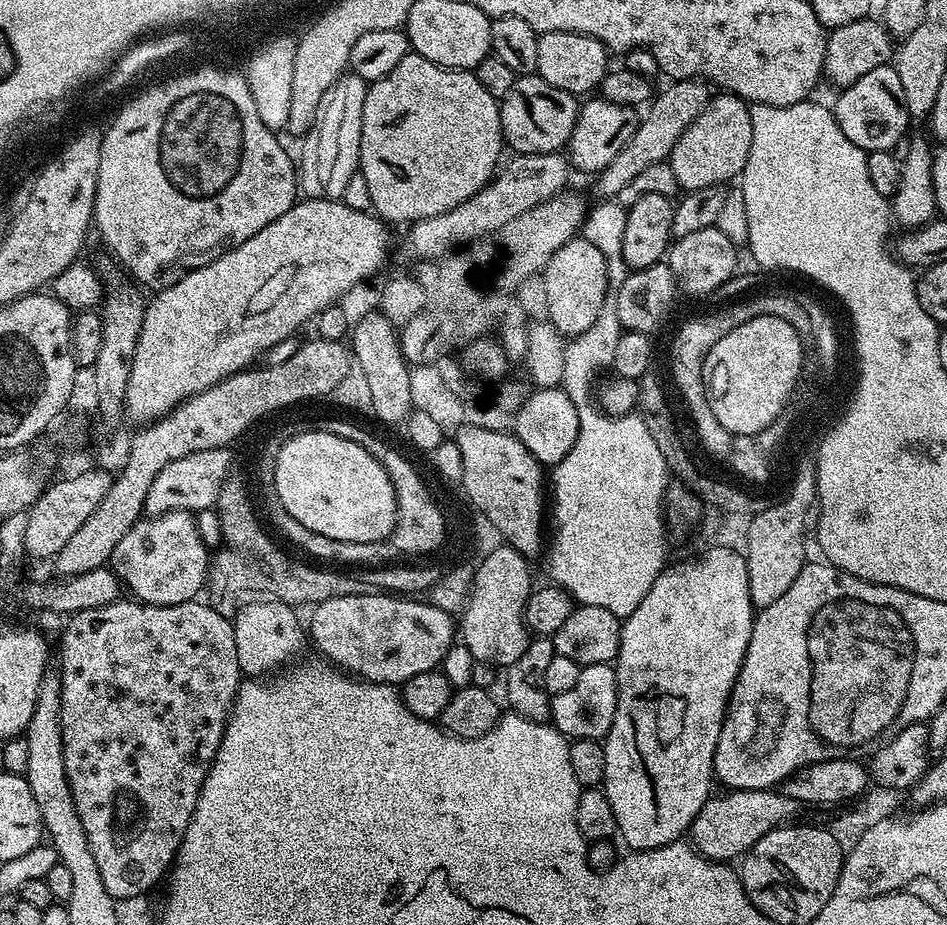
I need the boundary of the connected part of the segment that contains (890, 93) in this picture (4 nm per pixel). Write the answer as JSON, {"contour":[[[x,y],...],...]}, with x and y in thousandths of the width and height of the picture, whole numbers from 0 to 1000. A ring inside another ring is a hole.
{"contour":[[[941,68],[910,80],[906,89],[894,92],[881,111],[881,124],[889,145],[911,164],[936,164],[945,161],[949,151],[956,150],[961,126],[955,114],[952,89]]]}

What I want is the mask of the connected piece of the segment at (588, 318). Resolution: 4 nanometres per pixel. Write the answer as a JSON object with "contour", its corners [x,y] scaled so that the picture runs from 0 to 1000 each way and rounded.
{"contour":[[[609,257],[598,262],[593,270],[585,274],[572,296],[577,301],[581,349],[597,365],[615,361],[615,357],[620,357],[631,345],[636,331],[644,320],[640,279],[628,266],[623,266],[623,262]]]}

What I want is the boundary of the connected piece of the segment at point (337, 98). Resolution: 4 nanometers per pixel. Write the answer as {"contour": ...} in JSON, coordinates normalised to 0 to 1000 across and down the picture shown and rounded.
{"contour":[[[359,82],[344,97],[336,114],[332,136],[320,148],[315,172],[315,199],[322,213],[331,216],[358,216],[365,205],[365,197],[377,189],[380,181],[382,154],[382,115],[386,110],[389,91],[380,82]]]}

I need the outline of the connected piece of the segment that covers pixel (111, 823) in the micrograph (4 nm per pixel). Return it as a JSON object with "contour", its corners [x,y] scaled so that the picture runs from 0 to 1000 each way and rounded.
{"contour":[[[127,646],[121,652],[112,655],[103,655],[102,658],[89,658],[80,663],[73,669],[72,676],[68,679],[68,684],[63,688],[63,736],[65,737],[65,755],[63,756],[63,785],[65,787],[65,798],[68,799],[68,823],[70,824],[70,837],[78,858],[78,867],[82,880],[87,884],[87,893],[91,902],[95,899],[122,899],[122,908],[127,908],[127,930],[139,930],[139,938],[144,938],[144,951],[156,951],[156,957],[164,961],[169,956],[169,950],[174,950],[175,944],[181,939],[185,928],[186,920],[189,919],[190,912],[194,908],[196,897],[201,893],[201,884],[207,875],[207,868],[211,862],[211,851],[215,848],[218,837],[224,827],[224,821],[228,817],[228,809],[232,805],[232,795],[237,791],[237,785],[241,781],[243,773],[243,762],[249,751],[249,745],[256,738],[256,728],[252,720],[250,699],[247,694],[246,671],[234,663],[227,662],[220,653],[212,651],[200,651],[197,653],[150,653],[140,651],[138,648]]]}

